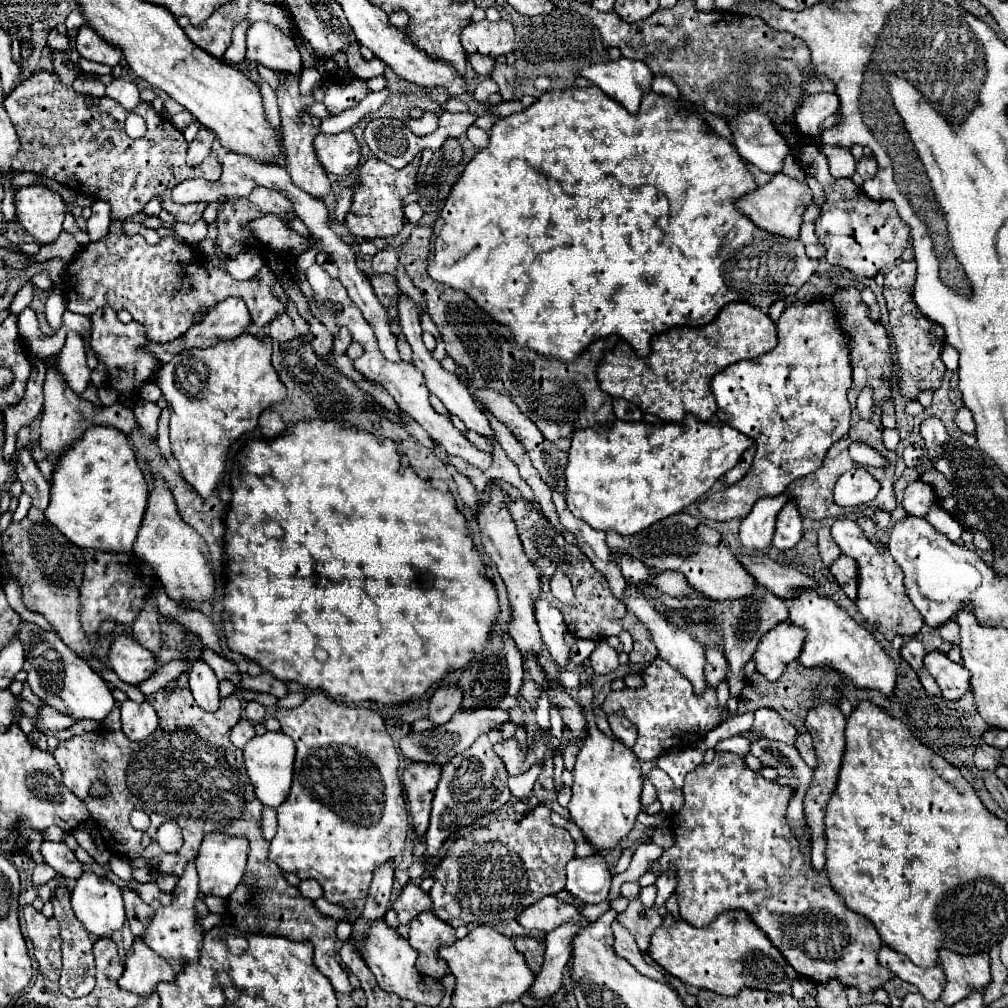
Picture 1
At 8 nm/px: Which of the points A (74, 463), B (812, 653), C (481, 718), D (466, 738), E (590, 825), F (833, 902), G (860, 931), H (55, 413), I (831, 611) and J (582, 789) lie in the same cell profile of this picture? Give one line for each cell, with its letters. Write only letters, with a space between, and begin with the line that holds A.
A
B I
C D
E J
F G
H

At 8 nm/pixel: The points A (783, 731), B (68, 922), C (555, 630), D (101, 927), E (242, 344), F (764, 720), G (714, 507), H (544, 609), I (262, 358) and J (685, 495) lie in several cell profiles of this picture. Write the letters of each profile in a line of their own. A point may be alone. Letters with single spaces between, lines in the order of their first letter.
A F
B
C H
D
E I
G
J

